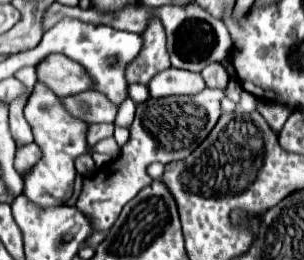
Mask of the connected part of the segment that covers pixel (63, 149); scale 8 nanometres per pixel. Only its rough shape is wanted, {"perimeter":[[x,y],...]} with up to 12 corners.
{"perimeter":[[35,84],[25,106],[43,158],[25,196],[61,206],[73,190],[73,160],[87,152],[87,124]]}

